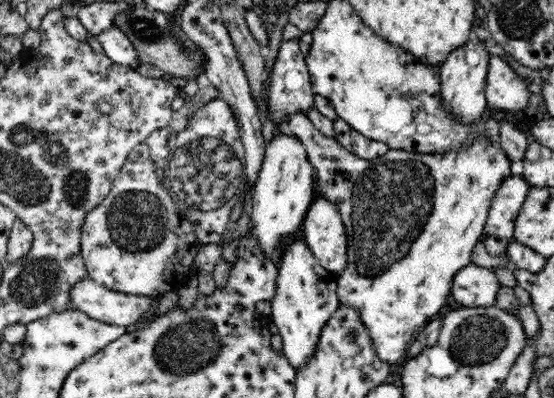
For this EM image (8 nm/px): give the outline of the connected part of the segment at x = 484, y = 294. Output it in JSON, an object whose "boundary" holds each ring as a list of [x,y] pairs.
{"boundary":[[[471,262],[454,275],[451,294],[461,306],[489,307],[496,305],[496,295],[500,287],[493,270]]]}

